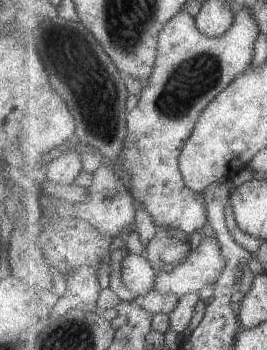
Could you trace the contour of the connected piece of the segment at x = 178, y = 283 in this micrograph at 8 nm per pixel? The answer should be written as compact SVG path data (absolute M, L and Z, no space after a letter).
M218 237L208 238L171 272L162 270L155 290L165 295L176 293L181 297L198 293L208 284L216 284L226 265L227 258Z

